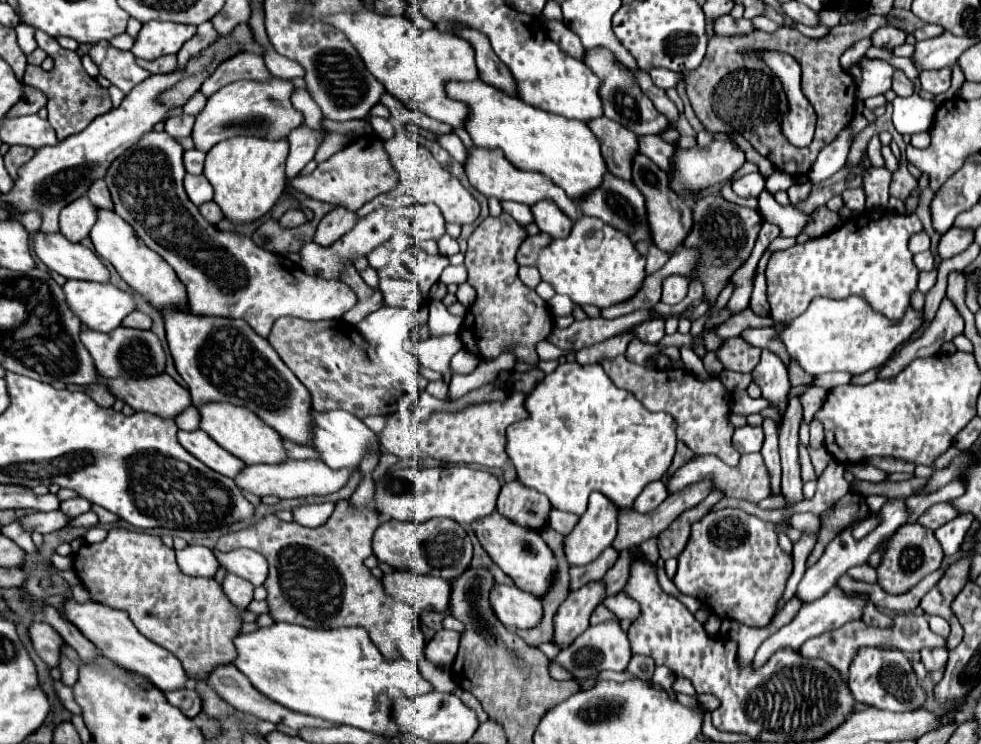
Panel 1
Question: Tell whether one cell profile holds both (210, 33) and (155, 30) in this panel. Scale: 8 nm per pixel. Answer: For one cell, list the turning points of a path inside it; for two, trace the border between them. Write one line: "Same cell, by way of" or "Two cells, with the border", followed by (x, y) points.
Two cells, with the border (177, 54), (180, 52), (182, 45), (185, 42), (188, 42), (196, 34), (197, 26)

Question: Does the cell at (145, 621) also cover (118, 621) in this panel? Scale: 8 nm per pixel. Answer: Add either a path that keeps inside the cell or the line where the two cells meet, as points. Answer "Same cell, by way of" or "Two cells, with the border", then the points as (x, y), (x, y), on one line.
Two cells, with the border (92, 600), (128, 613), (136, 629), (144, 637), (170, 651), (181, 663)

